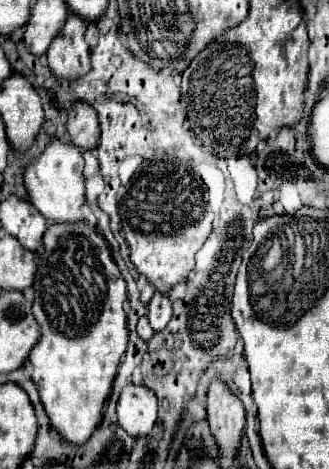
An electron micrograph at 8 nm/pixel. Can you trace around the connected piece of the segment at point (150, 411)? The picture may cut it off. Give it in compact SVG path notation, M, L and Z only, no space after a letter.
M129 384L117 402L119 426L133 438L147 436L157 420L157 398L145 386Z

